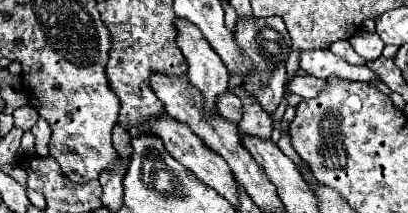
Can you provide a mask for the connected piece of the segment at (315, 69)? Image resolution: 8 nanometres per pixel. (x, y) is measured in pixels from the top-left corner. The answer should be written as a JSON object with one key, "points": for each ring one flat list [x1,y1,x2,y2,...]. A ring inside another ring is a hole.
{"points":[[303,51,301,53,301,69,307,75,325,79,327,75,339,75,343,79,355,79,355,81,379,81,375,71,371,71,367,65,349,65,331,51]]}

